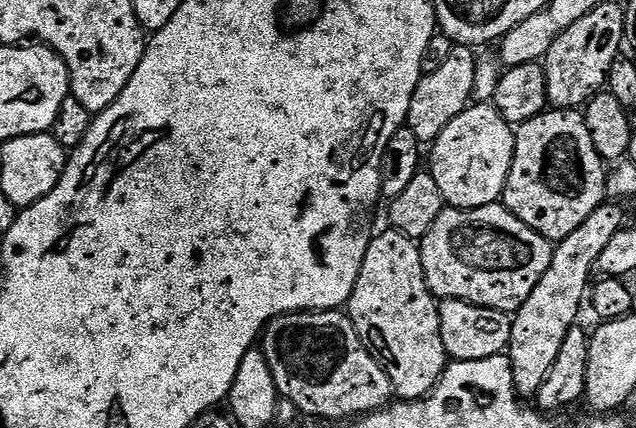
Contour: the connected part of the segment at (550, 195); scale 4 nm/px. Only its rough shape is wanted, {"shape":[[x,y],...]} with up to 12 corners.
{"shape":[[576,109],[514,131],[503,206],[543,239],[605,202]]}

